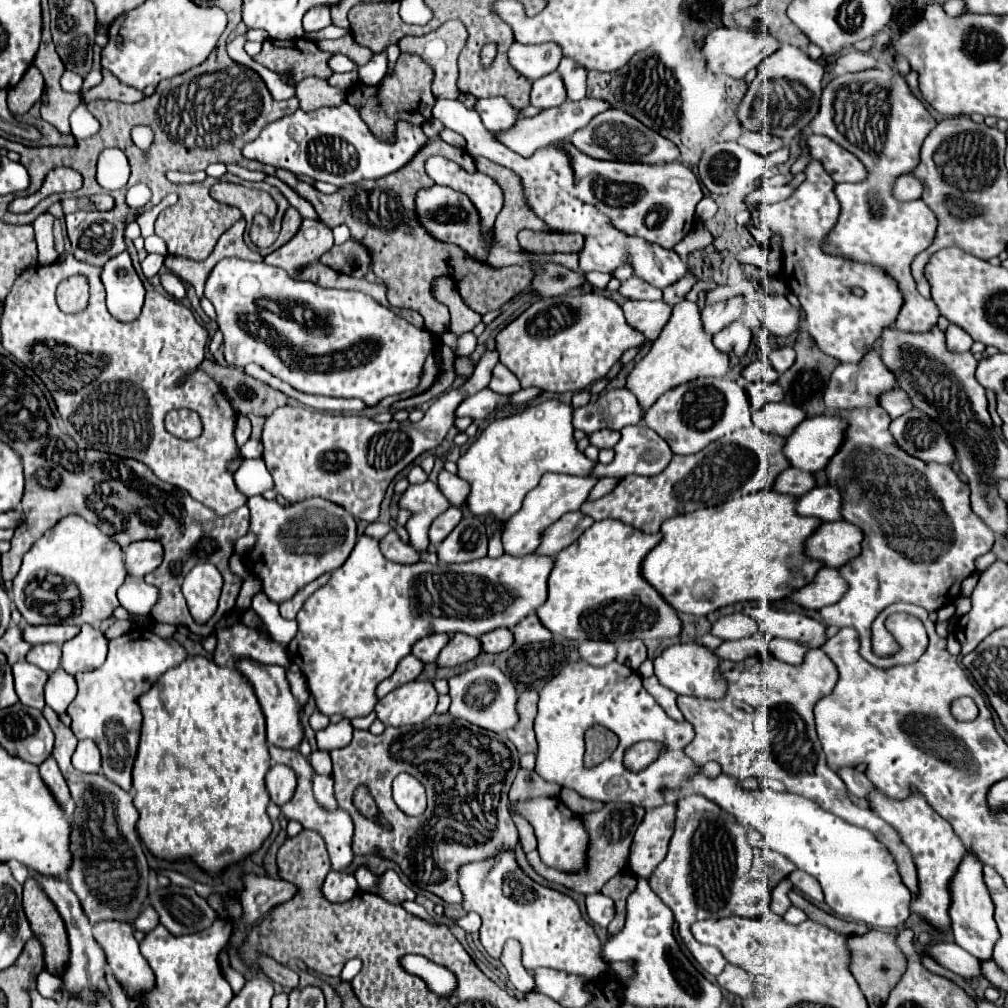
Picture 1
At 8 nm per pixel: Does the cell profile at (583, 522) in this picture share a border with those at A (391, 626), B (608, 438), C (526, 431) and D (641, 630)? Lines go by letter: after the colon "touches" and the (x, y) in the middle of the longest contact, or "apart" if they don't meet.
A: touches (543, 555)
B: apart
C: apart
D: touches (573, 541)

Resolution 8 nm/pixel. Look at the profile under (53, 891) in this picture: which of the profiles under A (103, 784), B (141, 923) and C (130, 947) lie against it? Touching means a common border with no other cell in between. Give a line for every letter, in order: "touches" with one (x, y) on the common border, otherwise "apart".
A: touches (80, 901)
B: apart
C: touches (100, 946)

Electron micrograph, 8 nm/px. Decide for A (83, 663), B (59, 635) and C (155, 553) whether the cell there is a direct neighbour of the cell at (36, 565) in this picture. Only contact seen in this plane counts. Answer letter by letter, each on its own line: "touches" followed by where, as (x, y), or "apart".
A: touches (89, 624)
B: touches (52, 623)
C: touches (124, 564)

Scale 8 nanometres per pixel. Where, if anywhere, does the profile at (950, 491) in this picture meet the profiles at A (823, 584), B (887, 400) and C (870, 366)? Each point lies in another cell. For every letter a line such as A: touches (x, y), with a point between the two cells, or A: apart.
A: touches (843, 593)
B: touches (885, 411)
C: touches (854, 407)

